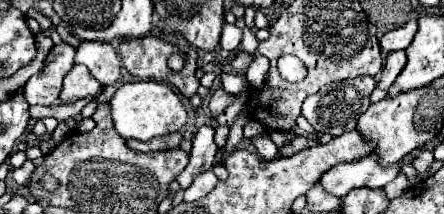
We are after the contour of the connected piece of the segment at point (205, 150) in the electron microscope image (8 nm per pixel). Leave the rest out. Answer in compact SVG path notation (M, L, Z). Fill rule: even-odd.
M201 126L199 132L195 134L191 160L189 160L187 168L183 170L183 174L177 176L177 182L179 182L181 190L187 190L193 184L197 174L201 174L205 170L211 170L215 154L217 154L217 146L213 142L213 132L215 130L211 126Z

